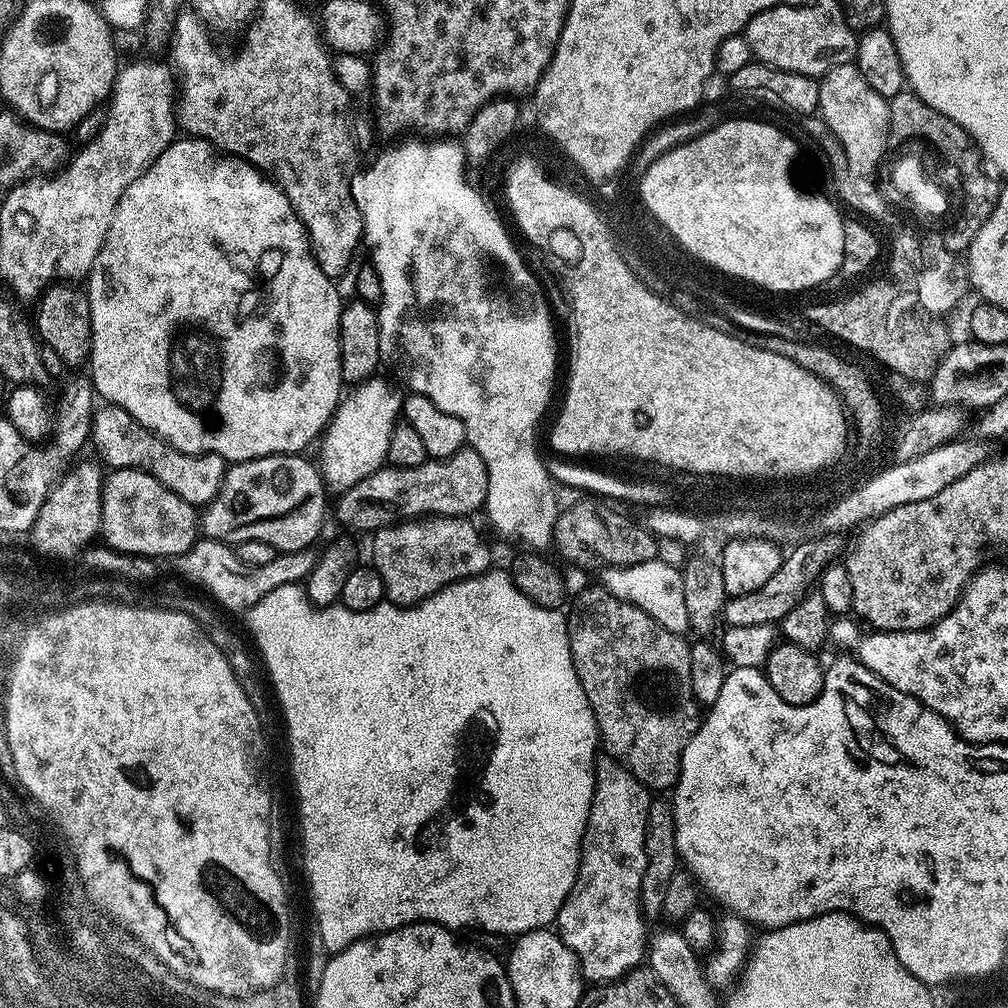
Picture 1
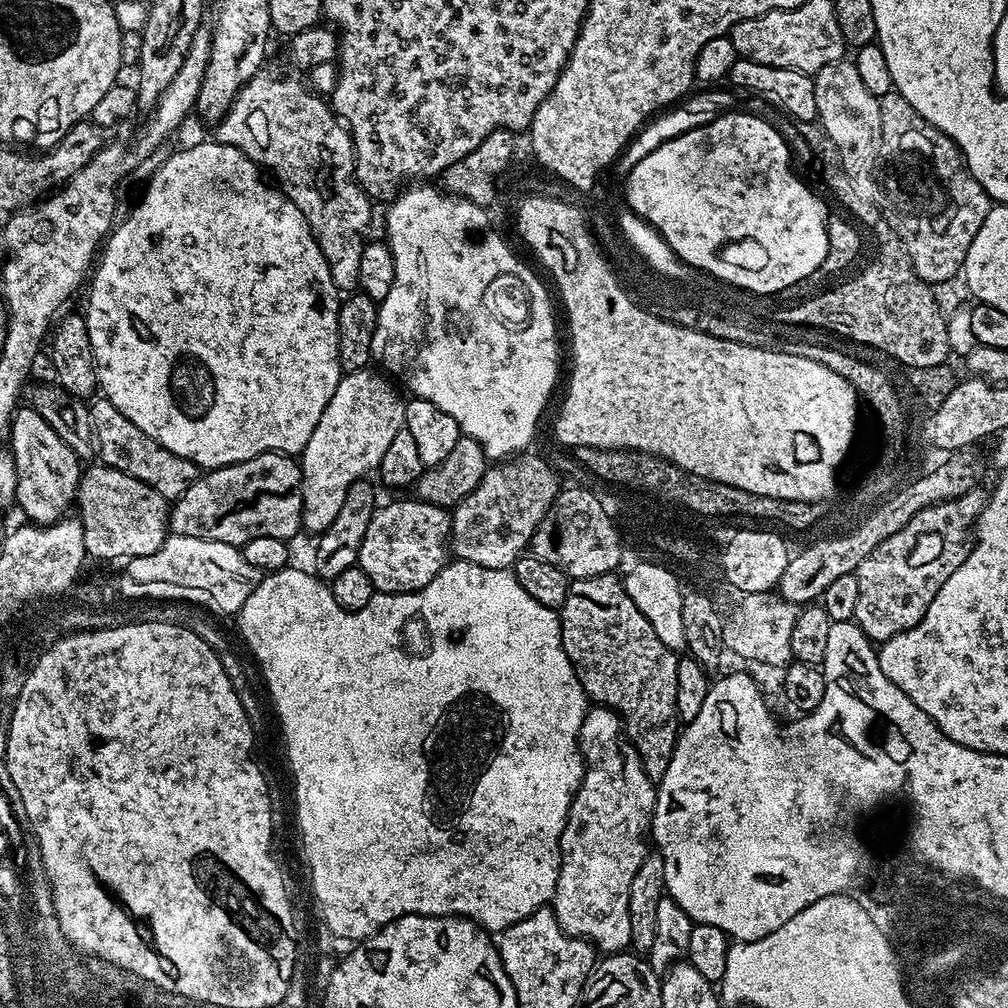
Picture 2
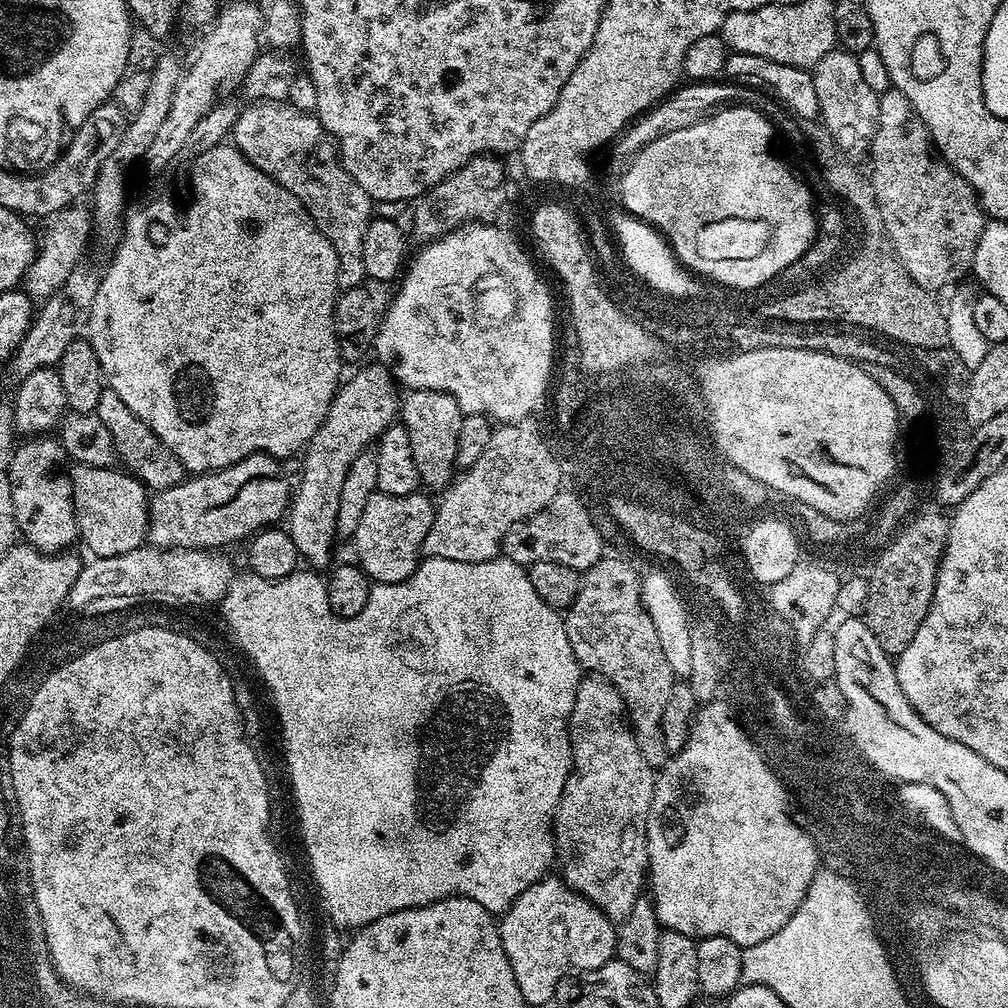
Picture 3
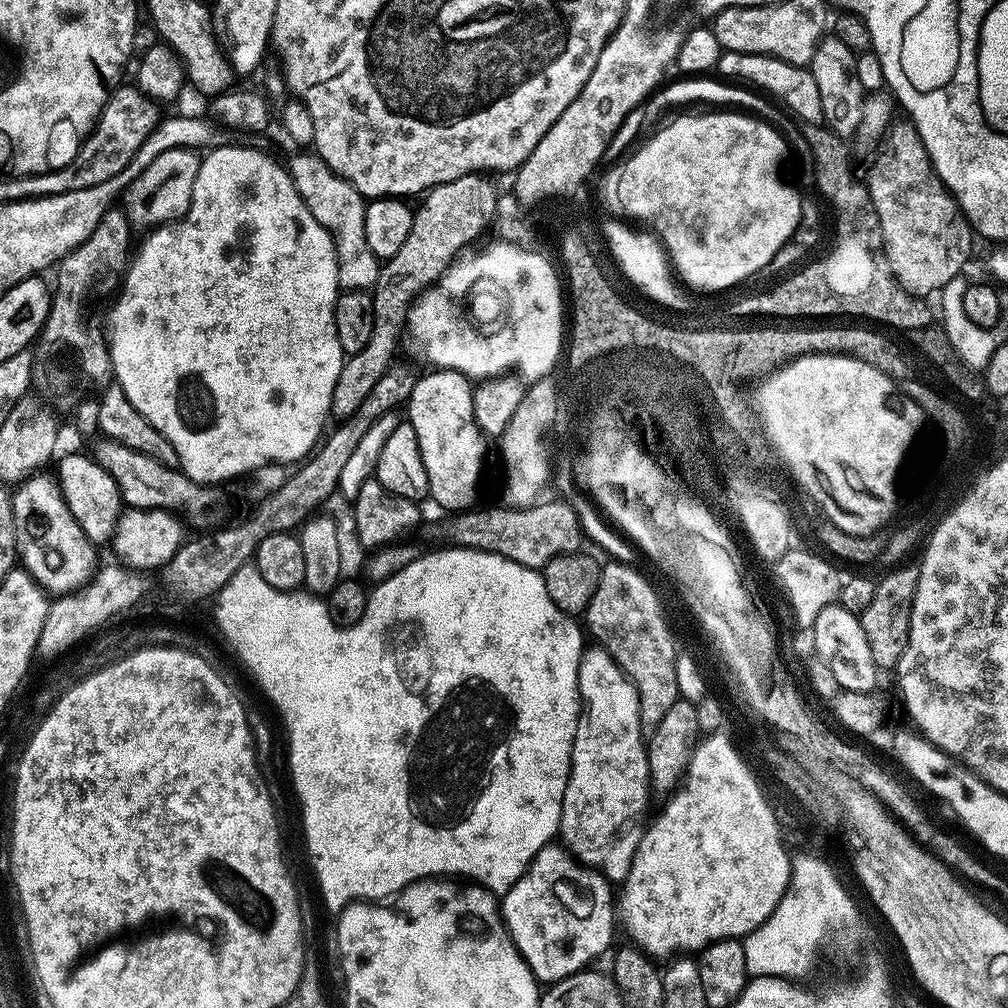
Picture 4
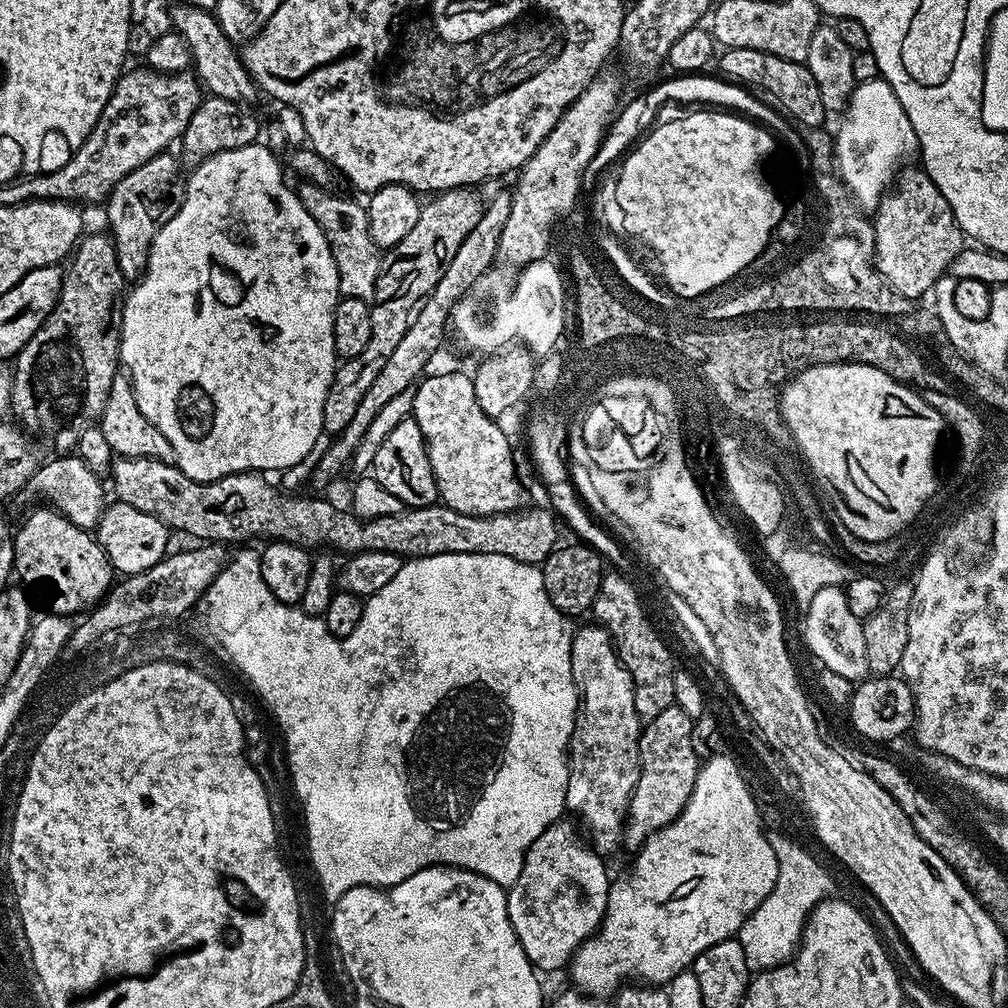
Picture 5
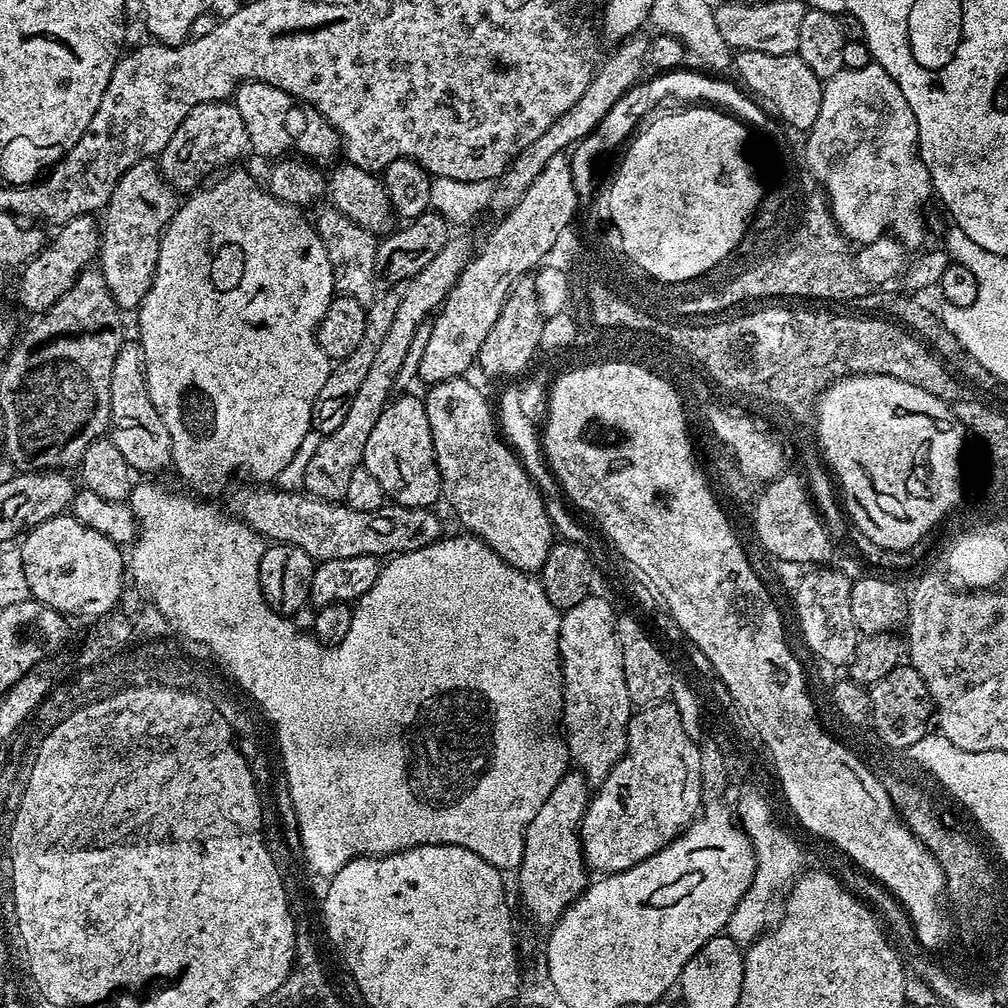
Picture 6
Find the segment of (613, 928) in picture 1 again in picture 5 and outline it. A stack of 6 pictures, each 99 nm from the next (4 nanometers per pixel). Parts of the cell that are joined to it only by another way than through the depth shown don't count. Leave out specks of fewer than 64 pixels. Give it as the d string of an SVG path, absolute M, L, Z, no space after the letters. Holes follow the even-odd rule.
M589 622L585 628L577 627L572 633L570 662L580 698L580 709L576 714L572 742L568 746L568 785L564 807L569 813L576 812L575 819L592 831L591 843L596 851L608 858L611 857L611 852L622 848L621 840L628 803L632 801L632 795L638 786L642 721L638 718L638 710L634 710L632 679L624 663L620 661L620 655L616 653L612 635L606 629L595 622Z

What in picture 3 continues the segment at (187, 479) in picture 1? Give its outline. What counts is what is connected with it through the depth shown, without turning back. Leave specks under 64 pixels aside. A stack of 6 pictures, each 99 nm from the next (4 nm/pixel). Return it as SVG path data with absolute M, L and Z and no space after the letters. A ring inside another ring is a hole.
M105 386L102 390L102 398L98 398L94 415L105 424L106 430L110 430L110 438L114 438L119 463L135 476L145 489L157 493L170 486L178 486L185 480L186 473L182 461L157 438L154 430L146 426L146 422L142 422L142 418L134 414L134 410L130 410L130 406L126 406L126 402L122 402L122 398L118 398L118 394L114 394L112 388Z

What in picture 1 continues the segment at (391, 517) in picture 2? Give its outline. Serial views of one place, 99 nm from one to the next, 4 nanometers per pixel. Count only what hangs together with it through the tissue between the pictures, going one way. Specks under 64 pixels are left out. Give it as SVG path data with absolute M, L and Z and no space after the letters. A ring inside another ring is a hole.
M429 516L390 524L379 528L371 537L372 560L371 567L382 578L384 595L391 603L401 606L421 604L423 600L442 590L448 584L457 580L465 580L471 576L480 576L493 567L492 552L486 541L480 537L478 529L472 525L471 519L462 516Z

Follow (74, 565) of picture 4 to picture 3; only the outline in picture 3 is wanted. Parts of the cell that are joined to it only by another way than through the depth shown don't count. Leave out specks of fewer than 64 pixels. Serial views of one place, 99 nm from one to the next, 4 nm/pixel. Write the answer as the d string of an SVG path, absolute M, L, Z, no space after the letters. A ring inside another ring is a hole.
M28 438L23 443L13 451L10 462L10 490L19 535L23 543L39 552L55 554L71 549L72 543L77 543L78 533L70 461L64 447L56 438Z

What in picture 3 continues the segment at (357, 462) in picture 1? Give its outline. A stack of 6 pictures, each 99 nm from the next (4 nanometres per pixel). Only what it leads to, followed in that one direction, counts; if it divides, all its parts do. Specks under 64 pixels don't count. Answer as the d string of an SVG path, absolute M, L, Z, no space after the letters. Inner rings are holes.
M371 363L341 383L327 417L303 453L304 468L298 490L295 489L289 505L286 530L291 534L301 559L314 570L327 569L331 565L334 542L338 540L339 495L350 466L358 454L367 451L394 423L400 410L402 392L396 379L383 364Z

